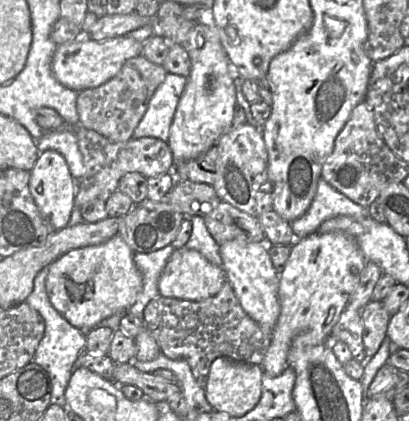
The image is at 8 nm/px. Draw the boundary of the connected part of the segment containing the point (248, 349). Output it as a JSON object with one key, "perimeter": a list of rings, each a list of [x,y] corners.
{"perimeter":[[[228,281],[215,296],[203,301],[162,296],[154,299],[145,307],[143,321],[161,352],[170,359],[185,360],[203,389],[215,359],[227,357],[237,362],[261,365],[271,343],[270,331],[248,316]]]}

